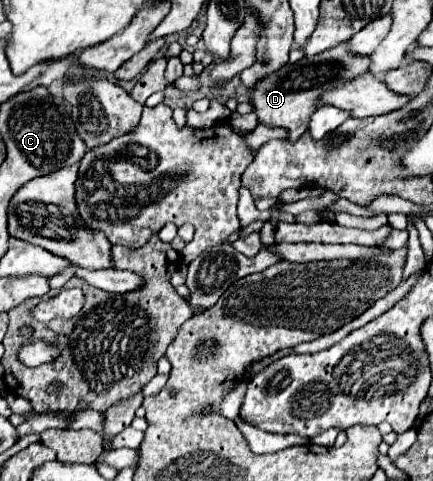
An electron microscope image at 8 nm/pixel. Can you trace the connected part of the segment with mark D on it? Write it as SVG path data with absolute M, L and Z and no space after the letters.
M347 43L327 49L321 55L301 59L297 63L287 63L277 73L271 73L263 81L259 81L251 93L259 123L285 127L291 133L289 139L297 141L307 131L307 123L315 113L315 107L321 105L319 95L331 89L333 85L347 83L347 79L355 79L357 75L367 73L367 67L369 67L369 55L351 55L351 51L347 51Z

